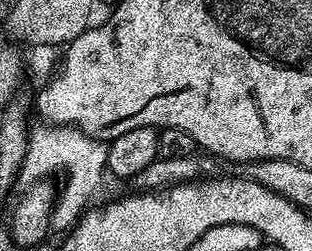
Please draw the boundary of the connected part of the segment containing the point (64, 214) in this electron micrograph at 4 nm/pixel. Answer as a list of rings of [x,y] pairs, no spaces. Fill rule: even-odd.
[[[43,123],[41,125],[42,128],[38,128],[29,133],[27,142],[26,142],[26,157],[24,158],[24,162],[22,163],[22,171],[20,173],[20,180],[23,185],[29,186],[32,184],[36,184],[42,181],[45,181],[47,178],[46,176],[50,176],[53,174],[53,172],[63,172],[66,177],[63,178],[62,180],[62,189],[59,187],[56,192],[56,199],[54,201],[54,209],[52,210],[52,214],[50,215],[50,227],[53,229],[53,231],[56,233],[62,232],[65,233],[67,230],[71,229],[74,227],[75,224],[78,223],[80,217],[91,207],[92,201],[90,199],[93,198],[94,196],[94,191],[97,190],[98,187],[101,186],[102,184],[102,172],[104,176],[104,169],[106,168],[106,150],[107,150],[107,145],[103,143],[103,141],[97,140],[96,138],[92,138],[91,136],[85,136],[79,128],[71,128],[69,126],[55,126],[53,124],[48,124],[48,123]]]

